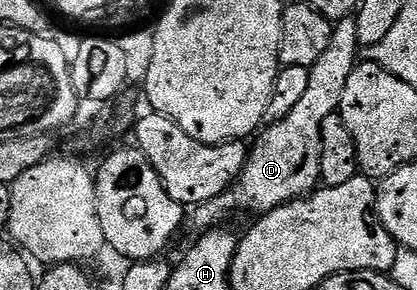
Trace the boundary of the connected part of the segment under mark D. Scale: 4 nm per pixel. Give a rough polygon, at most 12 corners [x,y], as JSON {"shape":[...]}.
{"shape":[[354,16],[332,28],[309,91],[268,124],[238,181],[194,206],[199,231],[315,192],[321,123],[360,60]]}

